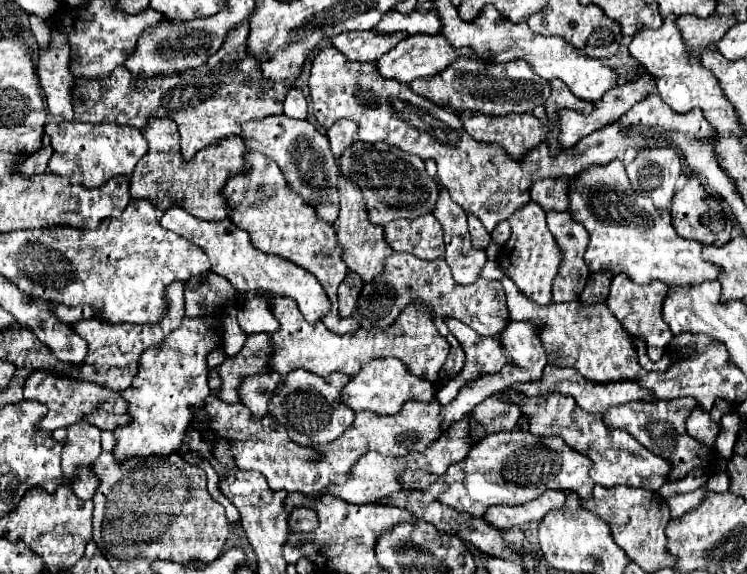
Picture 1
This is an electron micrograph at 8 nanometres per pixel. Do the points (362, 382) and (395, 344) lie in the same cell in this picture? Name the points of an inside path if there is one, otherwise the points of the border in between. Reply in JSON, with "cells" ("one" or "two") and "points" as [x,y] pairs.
{"cells":"two","points":[[350,376],[356,375],[365,363],[373,359],[396,357],[405,364],[406,370],[411,375],[435,383]]}

